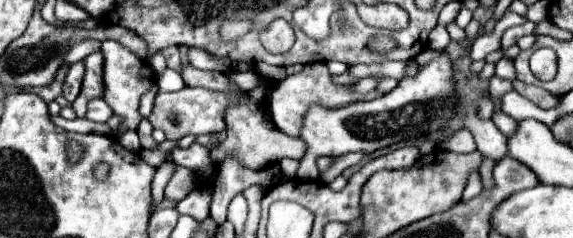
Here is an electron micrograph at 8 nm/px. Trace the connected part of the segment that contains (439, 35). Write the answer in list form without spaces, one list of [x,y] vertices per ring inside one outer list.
[[[437,25],[430,33],[428,47],[434,50],[443,50],[449,44],[451,38],[446,27]]]

